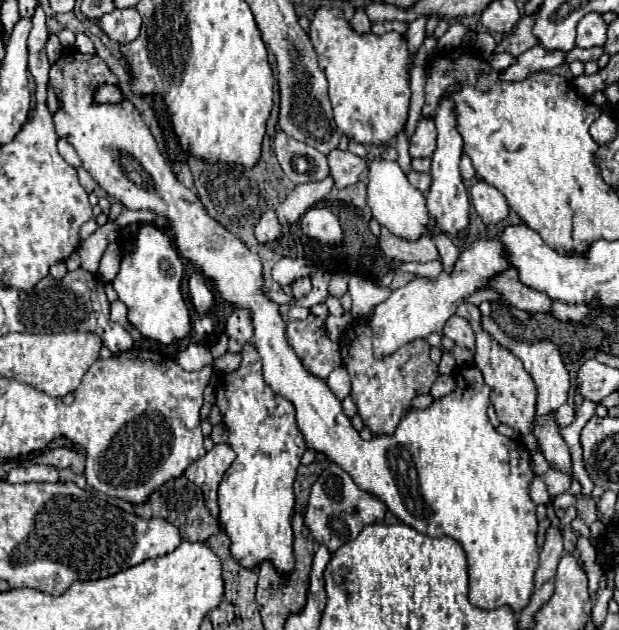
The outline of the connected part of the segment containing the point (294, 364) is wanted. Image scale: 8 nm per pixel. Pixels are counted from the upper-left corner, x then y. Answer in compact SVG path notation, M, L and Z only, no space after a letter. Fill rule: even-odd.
M68 48L62 52L62 56L50 68L50 84L58 96L58 102L62 104L62 108L58 108L54 116L56 134L60 138L66 138L76 148L82 166L110 196L120 200L130 210L152 210L154 214L158 214L158 218L168 222L170 234L174 236L174 244L180 256L184 260L190 260L210 280L210 284L226 304L250 312L254 324L254 346L262 361L264 382L278 396L294 404L296 422L306 438L308 448L326 454L332 462L344 468L362 490L382 498L388 510L392 510L404 524L428 536L438 538L442 532L444 536L450 536L460 542L468 558L470 602L474 606L484 610L494 610L500 606L510 606L514 612L522 610L530 602L534 588L534 572L539 564L536 504L530 500L528 494L528 486L534 474L528 468L528 450L522 444L516 444L514 440L498 434L490 424L486 416L486 410L490 406L490 388L486 386L482 372L476 366L458 366L454 370L456 388L450 394L436 398L428 408L420 412L408 412L400 420L394 434L374 436L372 442L362 440L350 418L342 412L342 402L330 392L328 384L322 378L310 374L304 368L302 360L298 360L296 352L290 348L290 342L286 340L286 322L278 310L280 306L270 300L264 290L260 256L252 252L232 232L228 232L218 220L214 220L200 202L200 198L174 176L170 164L160 154L148 126L142 122L138 110L128 100L116 106L94 106L92 90L104 82L118 84L118 78L110 72L106 62L98 54L82 54L76 48Z

